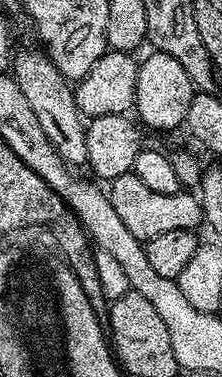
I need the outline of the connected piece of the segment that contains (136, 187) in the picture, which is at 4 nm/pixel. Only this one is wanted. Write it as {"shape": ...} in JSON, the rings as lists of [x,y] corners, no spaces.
{"shape":[[[132,170],[109,181],[108,195],[124,226],[128,226],[128,231],[143,242],[156,238],[156,234],[164,234],[167,230],[192,232],[201,229],[204,224],[202,202],[197,195],[186,190],[176,194],[156,194],[156,190],[144,186],[144,182],[140,182],[140,178],[136,178]]]}

